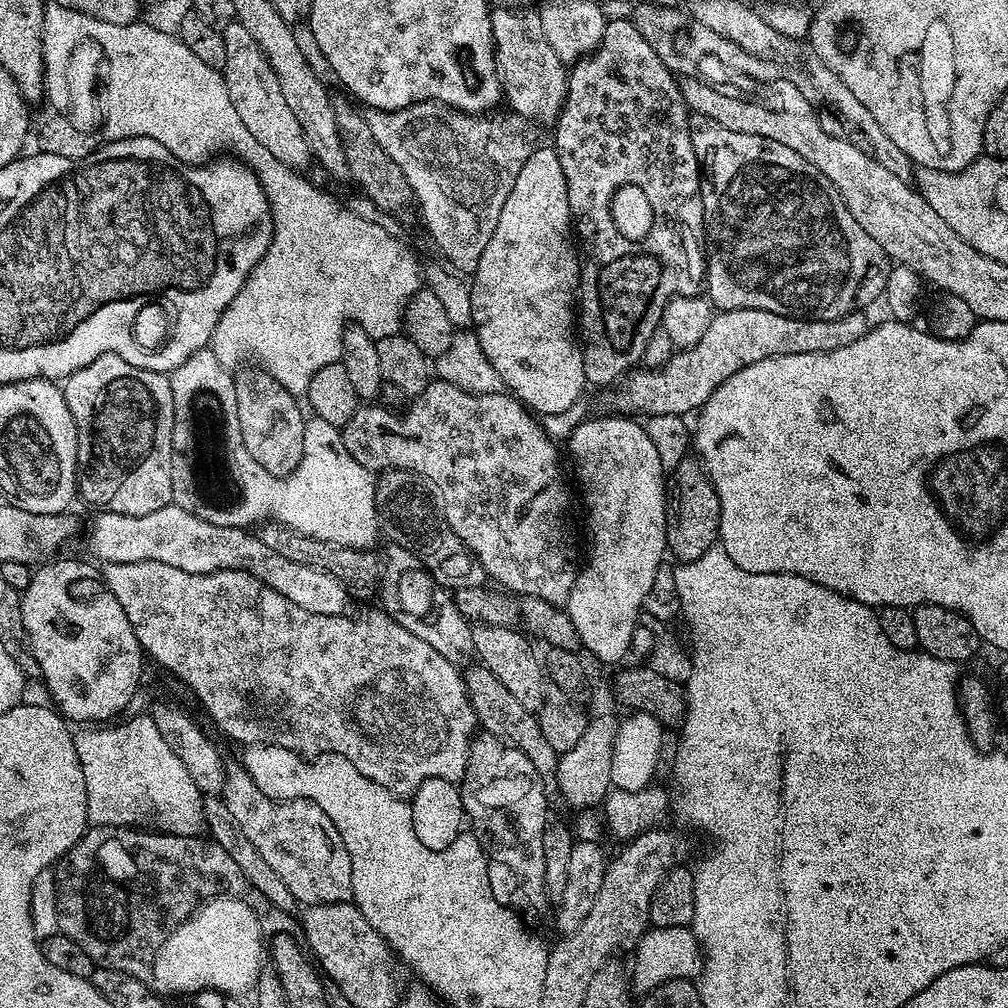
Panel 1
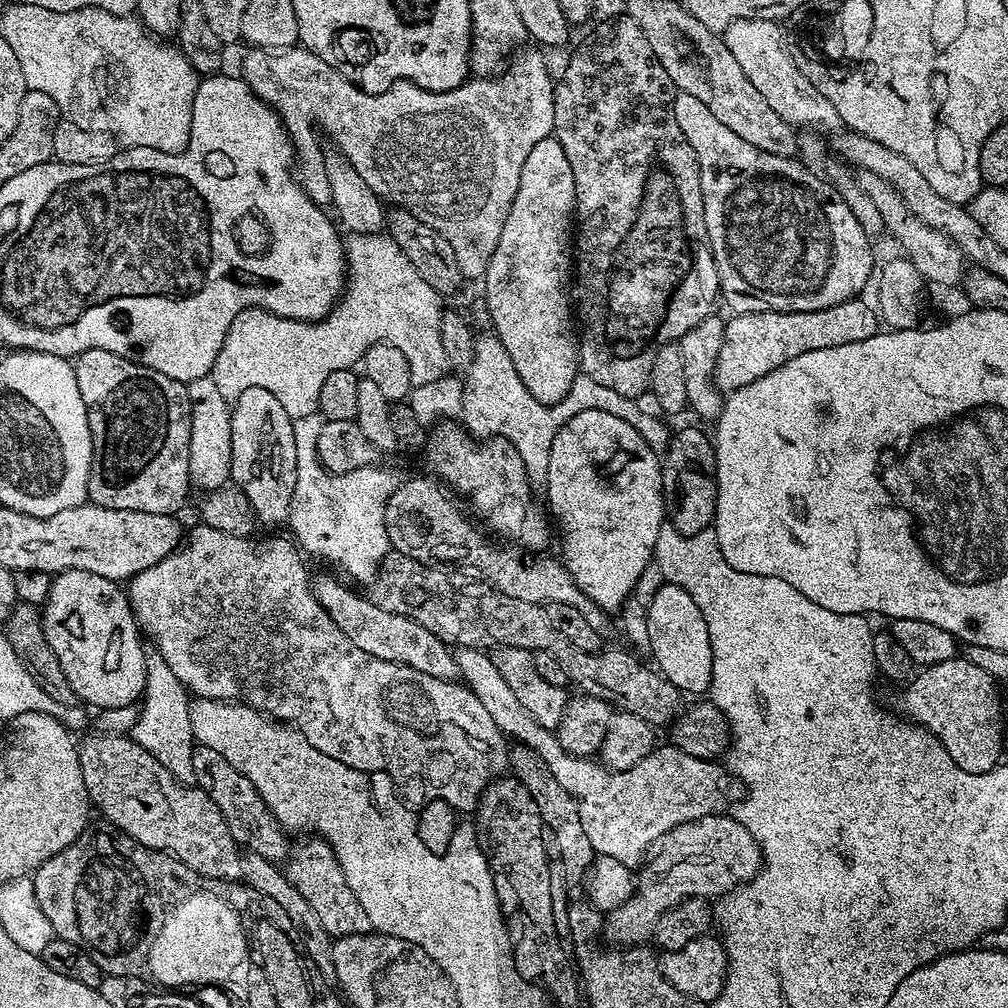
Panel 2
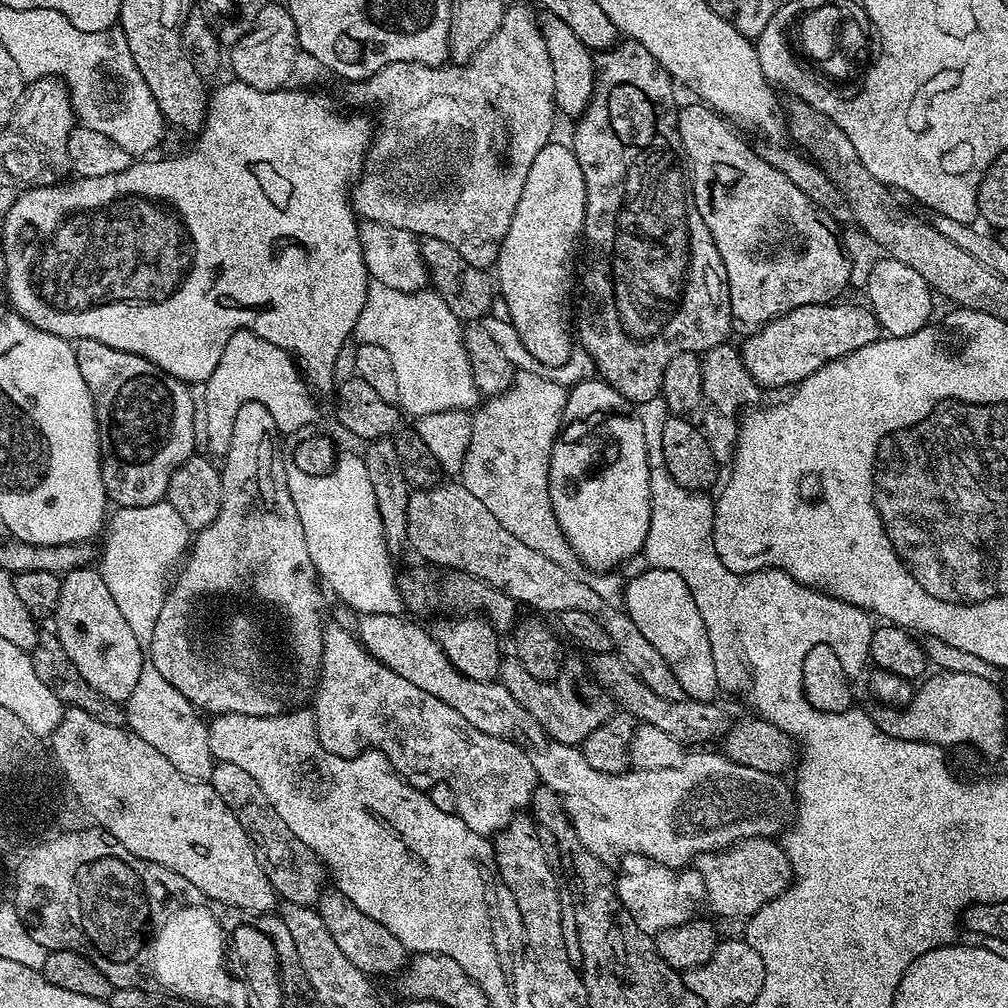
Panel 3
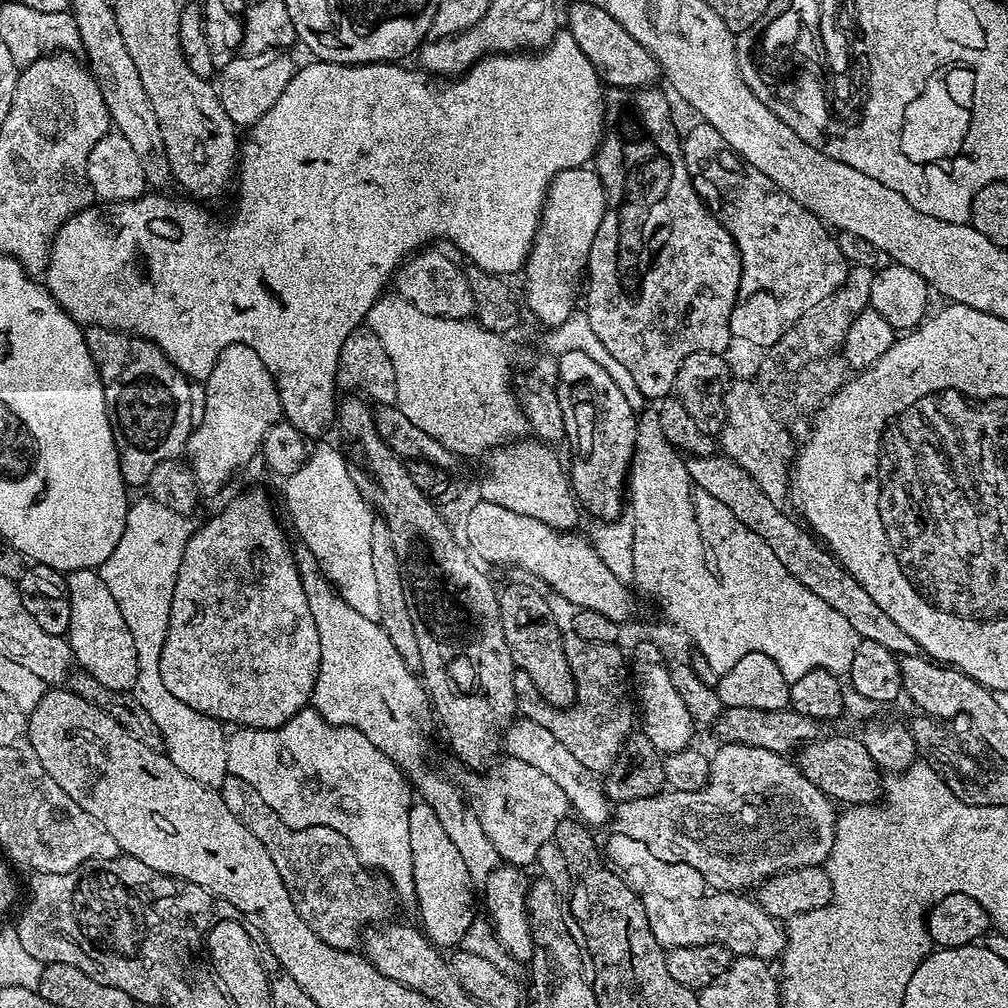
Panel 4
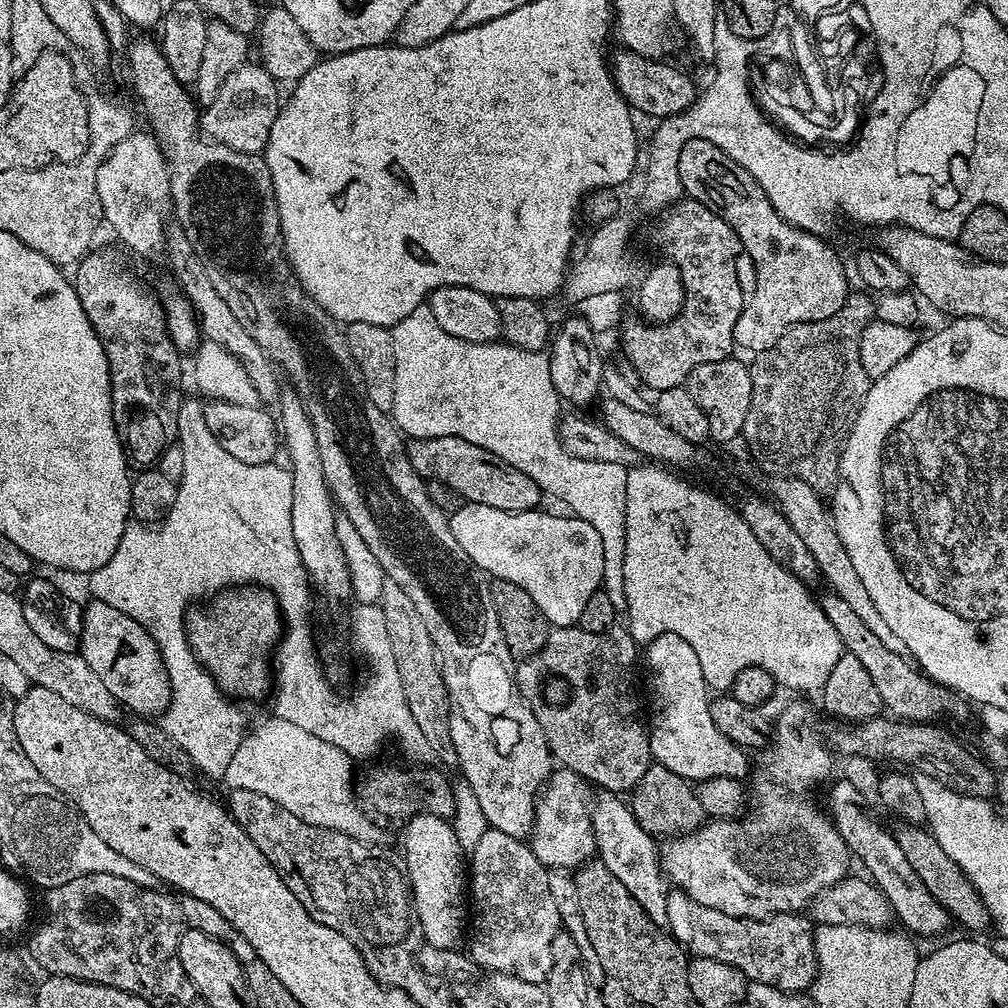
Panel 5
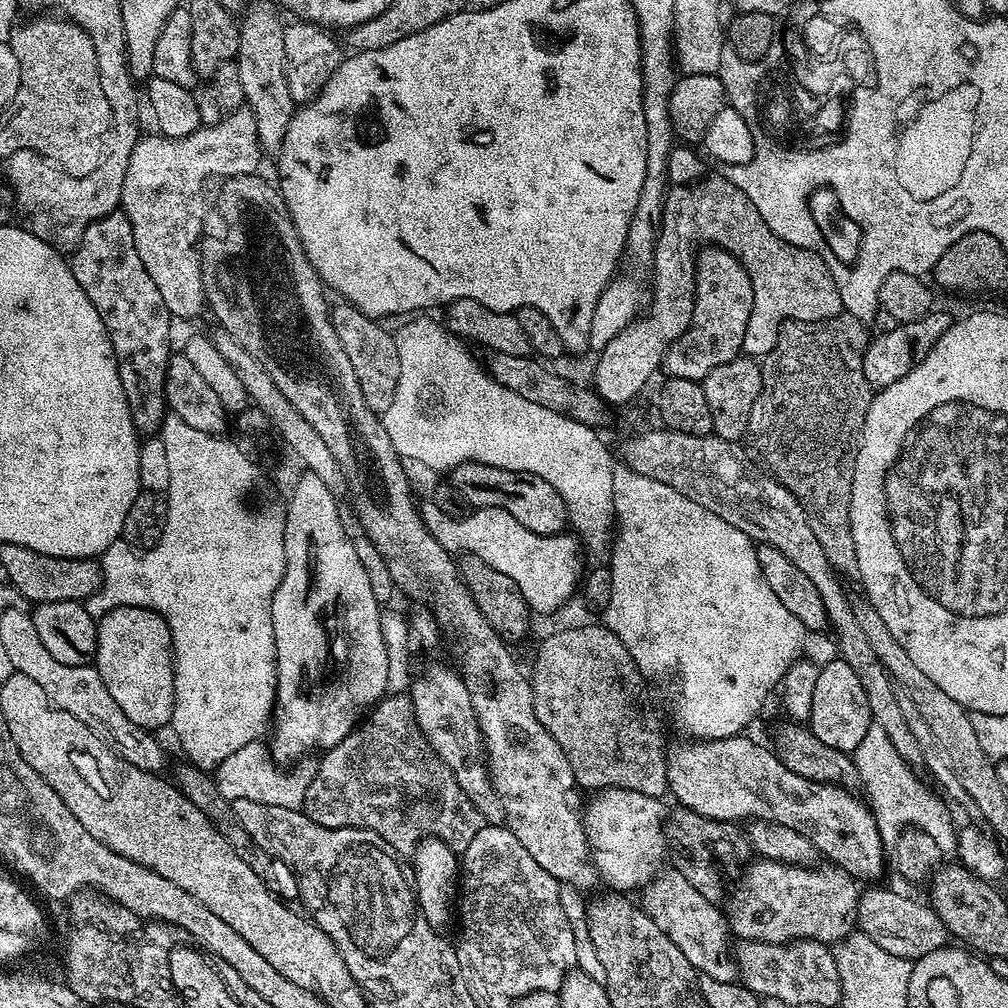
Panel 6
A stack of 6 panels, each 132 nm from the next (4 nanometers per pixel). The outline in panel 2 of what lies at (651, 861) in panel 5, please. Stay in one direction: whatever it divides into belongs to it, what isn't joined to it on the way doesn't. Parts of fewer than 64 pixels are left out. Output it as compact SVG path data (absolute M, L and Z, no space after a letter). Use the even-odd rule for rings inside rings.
M332 576L315 577L314 591L322 610L334 618L334 626L358 646L358 650L366 650L366 654L374 654L374 658L382 658L386 662L398 662L402 666L410 666L414 670L422 670L422 674L430 674L430 678L456 680L460 675L456 665L456 657L449 645L438 639L433 632L426 630L418 622L406 618L402 614L390 614L390 610L378 610L367 595L351 592L343 579L335 580Z

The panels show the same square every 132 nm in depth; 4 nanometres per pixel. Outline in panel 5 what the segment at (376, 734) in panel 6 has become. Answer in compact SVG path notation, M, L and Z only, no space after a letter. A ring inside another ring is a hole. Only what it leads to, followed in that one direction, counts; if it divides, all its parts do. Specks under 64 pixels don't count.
M380 764L364 777L359 777L354 796L373 821L400 820L407 822L420 813L451 817L456 811L453 785L447 784L432 768L399 768L396 764Z

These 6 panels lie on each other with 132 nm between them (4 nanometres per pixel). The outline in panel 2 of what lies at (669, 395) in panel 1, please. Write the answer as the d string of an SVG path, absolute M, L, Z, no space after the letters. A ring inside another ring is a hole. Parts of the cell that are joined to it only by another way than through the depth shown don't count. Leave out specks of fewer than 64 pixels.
M857 298L813 312L742 312L733 315L733 320L729 319L724 326L724 341L714 377L716 387L724 394L736 392L742 386L750 386L750 382L770 374L770 370L778 370L778 366L790 362L790 358L798 358L798 354L810 354L810 350L826 350L830 346L846 346L846 342L862 342L876 335L881 331L882 321L877 309L869 304L864 298Z

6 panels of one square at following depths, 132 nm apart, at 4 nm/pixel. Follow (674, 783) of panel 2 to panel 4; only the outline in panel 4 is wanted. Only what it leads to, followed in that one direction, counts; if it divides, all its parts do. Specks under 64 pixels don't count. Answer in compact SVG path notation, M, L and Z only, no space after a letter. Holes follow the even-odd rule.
M720 744L717 749L716 753L711 753L708 765L708 781L705 782L702 788L696 792L661 790L655 796L638 798L625 804L617 803L614 808L615 831L642 842L650 850L650 854L654 854L654 858L658 858L662 862L694 866L694 870L698 870L698 874L702 874L702 878L706 878L708 885L712 888L717 888L720 892L743 893L745 890L755 889L763 884L769 876L777 876L779 872L788 872L792 868L815 868L823 865L834 846L838 812L834 807L833 801L829 800L826 794L822 794L822 790L818 790L818 786L814 786L814 782L810 782L810 778L803 776L800 769L796 767L795 763L787 755L771 752L770 750L762 750L758 746L742 746L741 744Z

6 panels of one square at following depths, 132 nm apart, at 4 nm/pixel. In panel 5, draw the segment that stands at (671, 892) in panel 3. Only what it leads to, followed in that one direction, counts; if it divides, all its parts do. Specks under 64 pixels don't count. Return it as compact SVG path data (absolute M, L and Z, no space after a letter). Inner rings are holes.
M683 890L668 897L667 931L689 953L702 958L718 958L734 966L750 982L774 986L783 992L807 993L820 971L814 950L814 932L800 921L799 915L782 912L767 920L734 918L722 910L710 910L694 902Z

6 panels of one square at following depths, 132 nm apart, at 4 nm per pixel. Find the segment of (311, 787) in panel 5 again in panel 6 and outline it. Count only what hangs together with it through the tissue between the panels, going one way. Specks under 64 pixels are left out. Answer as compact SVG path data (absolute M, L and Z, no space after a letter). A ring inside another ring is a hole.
M255 740L235 754L230 754L221 762L214 772L214 779L218 790L222 790L222 798L227 800L249 800L250 802L266 802L266 806L286 806L287 808L299 809L304 803L308 787L312 785L314 775L313 765L308 762L300 762L297 768L289 772L283 772L276 768L277 761L274 759L267 743Z

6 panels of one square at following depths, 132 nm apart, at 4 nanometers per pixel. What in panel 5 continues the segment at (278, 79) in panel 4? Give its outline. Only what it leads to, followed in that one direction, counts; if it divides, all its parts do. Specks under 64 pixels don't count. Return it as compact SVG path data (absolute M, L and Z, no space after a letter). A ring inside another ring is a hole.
M249 62L238 66L238 70L234 70L226 82L222 82L218 98L203 109L200 118L203 135L239 152L263 153L270 138L270 126L274 126L274 118L280 112L280 88L276 79L259 63Z

